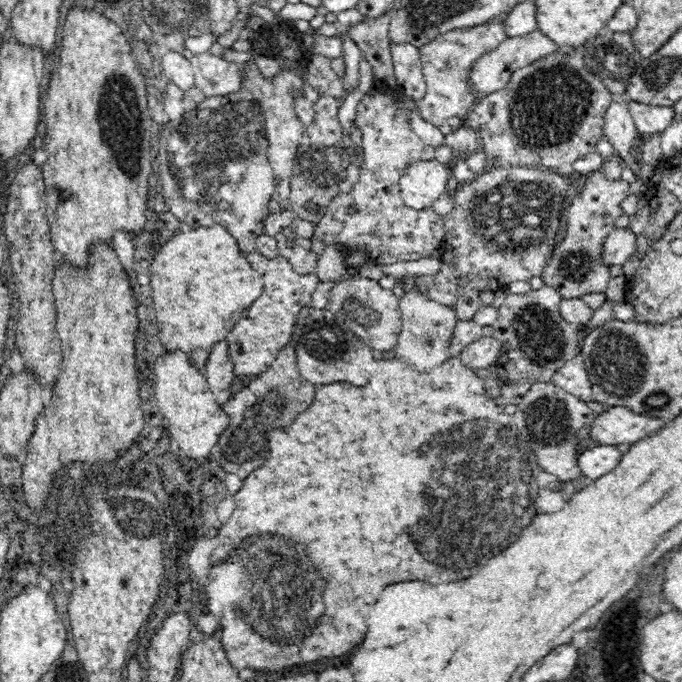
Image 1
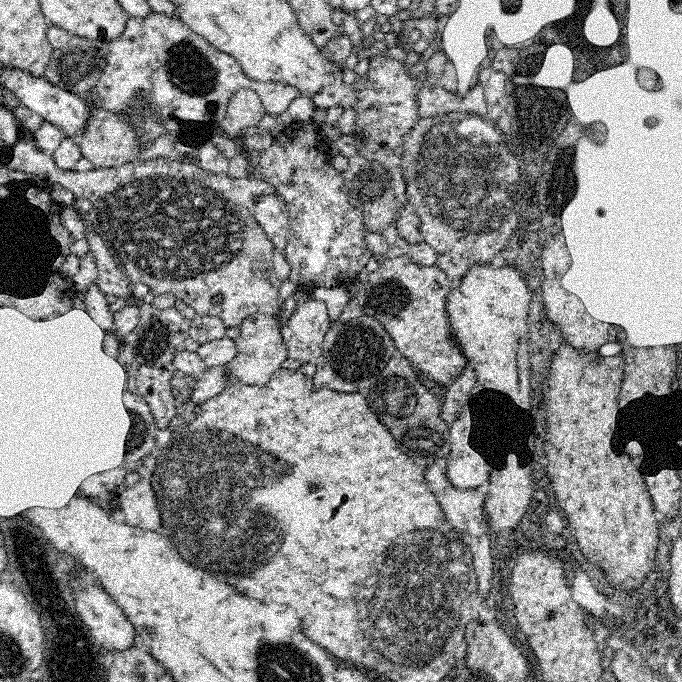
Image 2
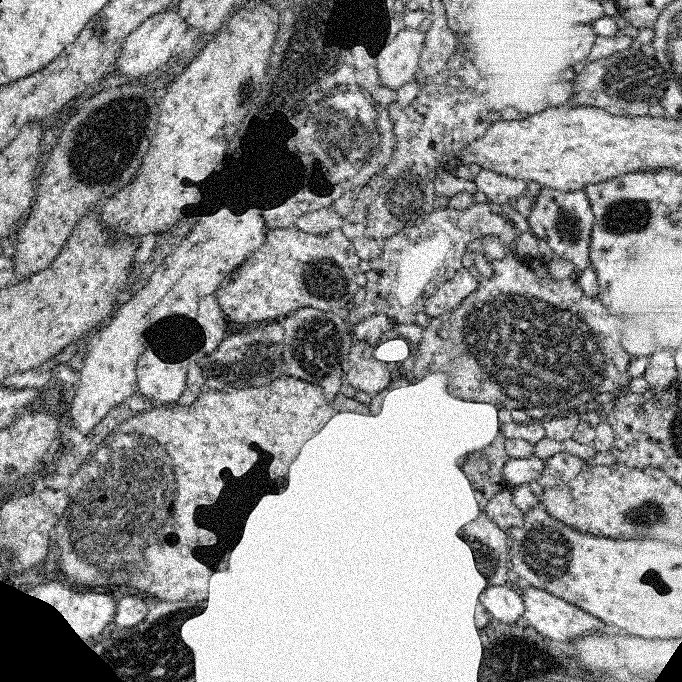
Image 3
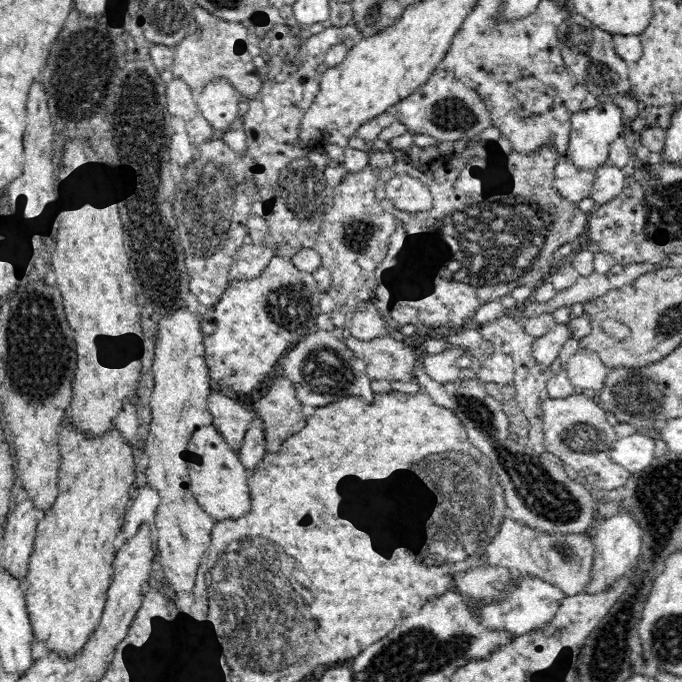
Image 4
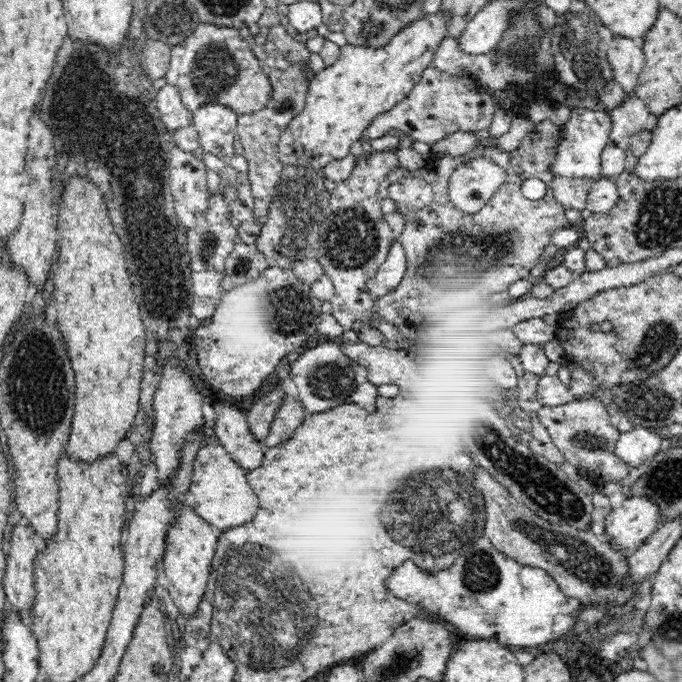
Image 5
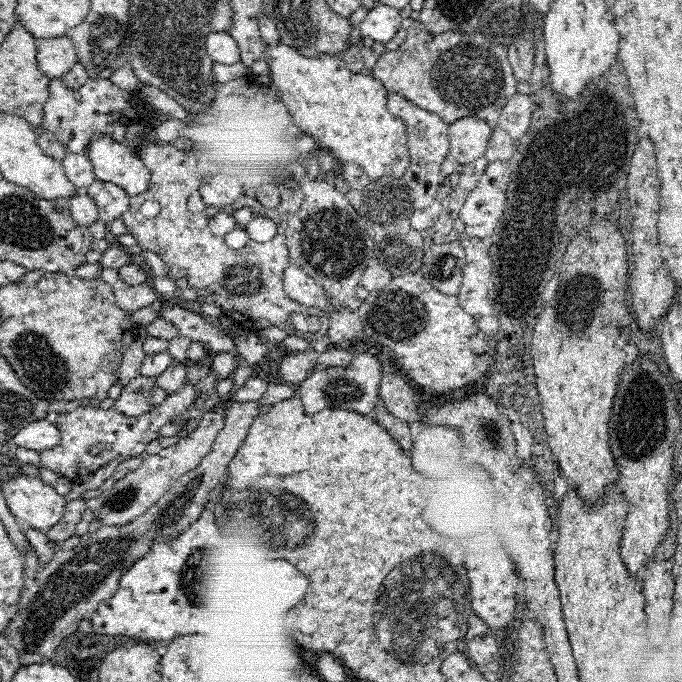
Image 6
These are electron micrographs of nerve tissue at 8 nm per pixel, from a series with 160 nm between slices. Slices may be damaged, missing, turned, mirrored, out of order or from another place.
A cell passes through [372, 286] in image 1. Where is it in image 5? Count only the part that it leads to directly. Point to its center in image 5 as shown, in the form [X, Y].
[396, 365]

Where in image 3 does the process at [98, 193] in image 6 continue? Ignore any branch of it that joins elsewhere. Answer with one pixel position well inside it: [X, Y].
[637, 338]

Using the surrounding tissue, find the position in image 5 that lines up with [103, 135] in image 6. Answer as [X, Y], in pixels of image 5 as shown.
[578, 135]

